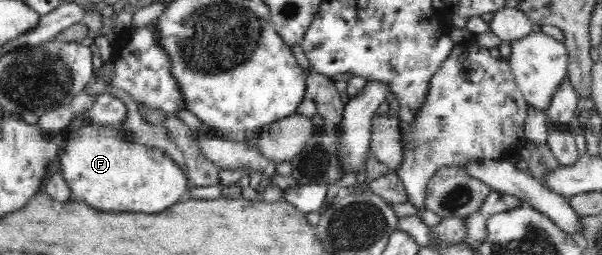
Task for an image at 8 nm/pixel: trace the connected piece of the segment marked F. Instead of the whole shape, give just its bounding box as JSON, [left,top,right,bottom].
[55,124,188,213]

